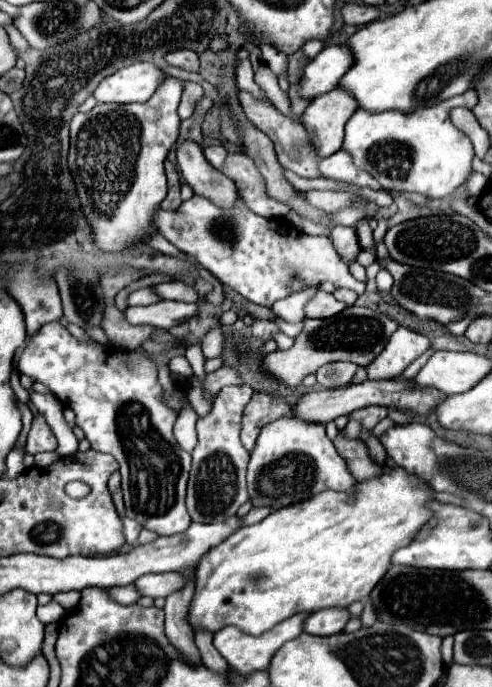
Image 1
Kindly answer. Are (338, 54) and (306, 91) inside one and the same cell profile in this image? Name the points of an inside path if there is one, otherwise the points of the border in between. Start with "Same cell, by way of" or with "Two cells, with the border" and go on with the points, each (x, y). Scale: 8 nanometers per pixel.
Same cell, by way of (322, 75)

